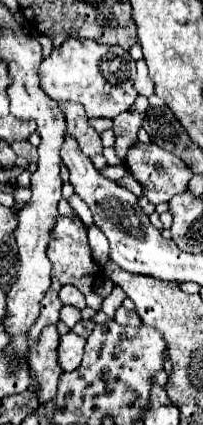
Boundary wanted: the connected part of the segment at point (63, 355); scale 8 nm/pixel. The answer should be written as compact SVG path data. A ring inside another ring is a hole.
M73 331L63 335L59 343L59 361L57 361L59 367L63 371L73 371L75 367L79 367L83 359L83 347L85 347L85 339L75 335Z

